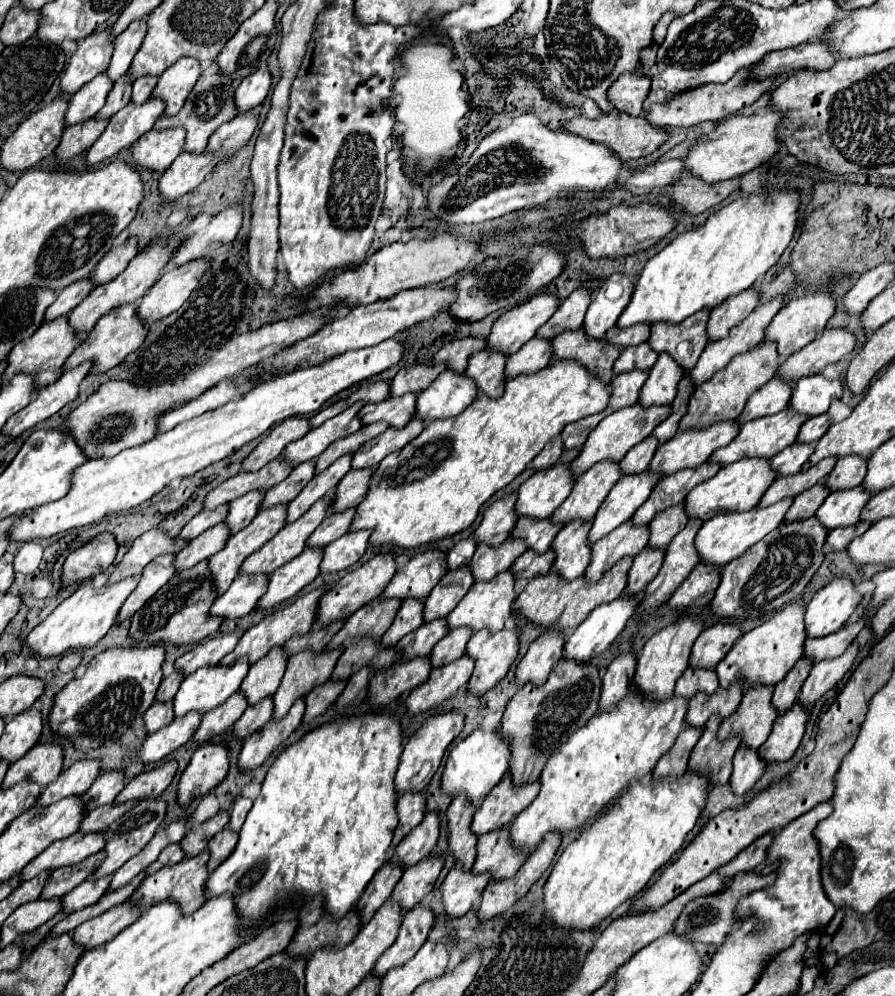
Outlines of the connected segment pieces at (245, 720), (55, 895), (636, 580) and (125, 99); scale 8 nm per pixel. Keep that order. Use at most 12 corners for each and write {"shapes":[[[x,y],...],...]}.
{"shapes":[[[267,697],[247,707],[233,725],[235,739],[261,731],[273,715],[273,699]],[[95,853],[73,867],[53,871],[41,899],[61,899],[89,879],[103,859]],[[649,547],[633,559],[623,595],[637,597],[659,573],[663,551]],[[123,75],[95,119],[111,119],[129,103],[131,81]]]}

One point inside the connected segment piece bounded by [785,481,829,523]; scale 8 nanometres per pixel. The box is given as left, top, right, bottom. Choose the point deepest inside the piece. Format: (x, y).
(804, 506)

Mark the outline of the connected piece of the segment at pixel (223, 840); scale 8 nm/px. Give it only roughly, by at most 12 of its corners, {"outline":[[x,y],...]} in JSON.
{"outline":[[217,833],[209,841],[207,871],[217,869],[237,845],[239,835]]}

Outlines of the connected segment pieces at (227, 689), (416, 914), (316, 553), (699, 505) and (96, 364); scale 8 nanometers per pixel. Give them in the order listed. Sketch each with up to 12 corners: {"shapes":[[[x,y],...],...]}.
{"shapes":[[[249,663],[201,667],[173,699],[175,717],[205,715],[239,691]],[[431,907],[403,915],[395,943],[379,957],[373,977],[405,965],[425,943]],[[321,549],[279,567],[255,609],[273,609],[319,575]],[[741,459],[685,497],[707,521],[751,511],[777,475],[767,459]],[[135,303],[103,315],[63,371],[93,361],[91,375],[119,365],[145,339]]]}

